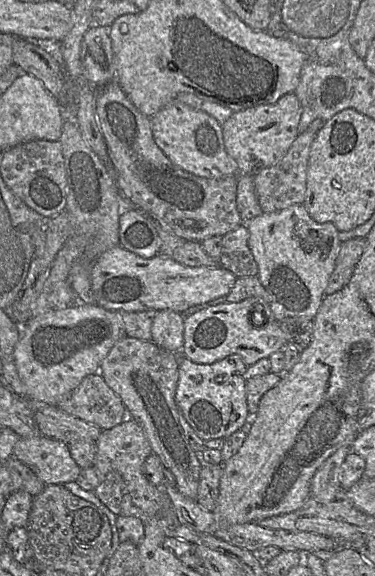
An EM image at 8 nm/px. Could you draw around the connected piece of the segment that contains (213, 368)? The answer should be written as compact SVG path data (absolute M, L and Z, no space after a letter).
M238 354L228 355L212 364L195 363L185 356L180 357L175 395L177 406L191 428L203 441L225 439L245 427L251 419L247 406L246 380L244 378L247 367Z

